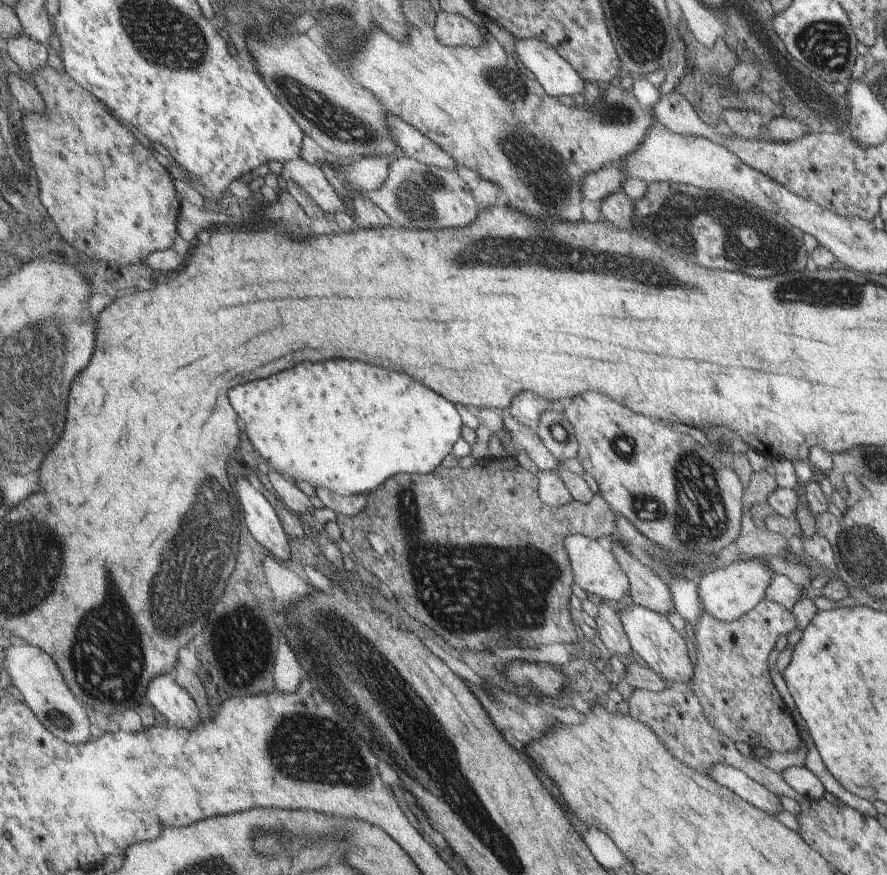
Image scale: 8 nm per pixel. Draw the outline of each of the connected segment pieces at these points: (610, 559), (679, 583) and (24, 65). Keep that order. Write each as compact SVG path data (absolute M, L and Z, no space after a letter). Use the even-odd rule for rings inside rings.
M575 533L565 537L565 552L572 566L573 580L579 588L586 593L595 594L602 600L614 600L629 602L628 577L620 569L619 563L611 553L606 543L597 538L589 538L585 535Z
M672 576L668 582L668 589L674 609L689 622L694 633L697 617L703 613L698 603L698 582L686 576Z
M25 30L5 42L13 60L12 66L21 67L29 76L40 71L46 65L48 46L37 39L32 39L25 33Z

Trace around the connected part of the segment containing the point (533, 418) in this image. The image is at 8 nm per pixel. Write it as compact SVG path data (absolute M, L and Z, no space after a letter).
M525 391L512 398L507 411L519 424L535 430L541 413L545 413L547 410L553 413L561 413L564 408L565 403L552 403L537 397L532 392Z

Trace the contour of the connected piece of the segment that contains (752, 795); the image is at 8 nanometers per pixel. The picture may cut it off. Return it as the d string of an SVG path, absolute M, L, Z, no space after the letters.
M717 763L709 767L705 774L712 778L718 786L732 791L732 794L739 795L745 802L757 807L757 810L772 815L779 810L777 796L759 783L750 779L744 772L725 763Z

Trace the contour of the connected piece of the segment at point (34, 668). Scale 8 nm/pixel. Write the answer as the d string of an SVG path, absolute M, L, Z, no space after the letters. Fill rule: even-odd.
M25 644L9 646L5 651L5 665L15 688L23 694L24 701L51 731L72 745L84 745L91 741L91 720L87 710L79 704L78 698L67 686L63 674L53 658L42 648Z

